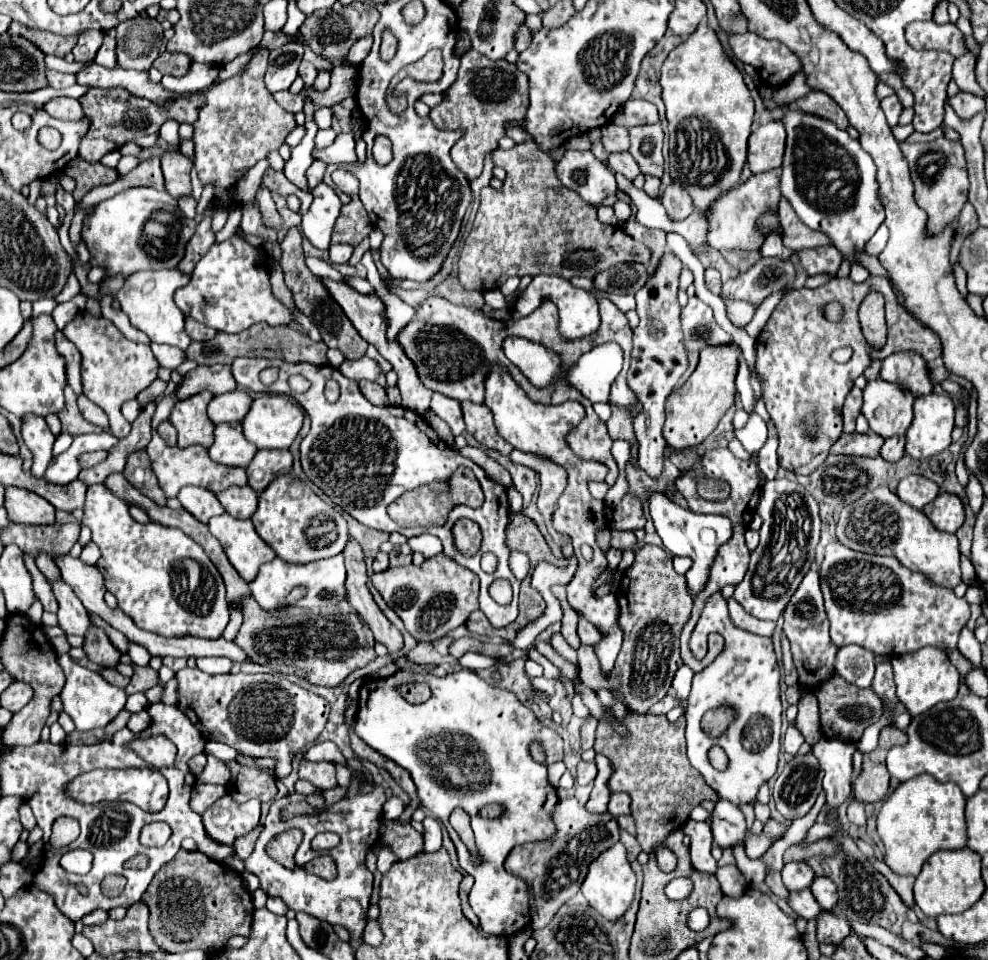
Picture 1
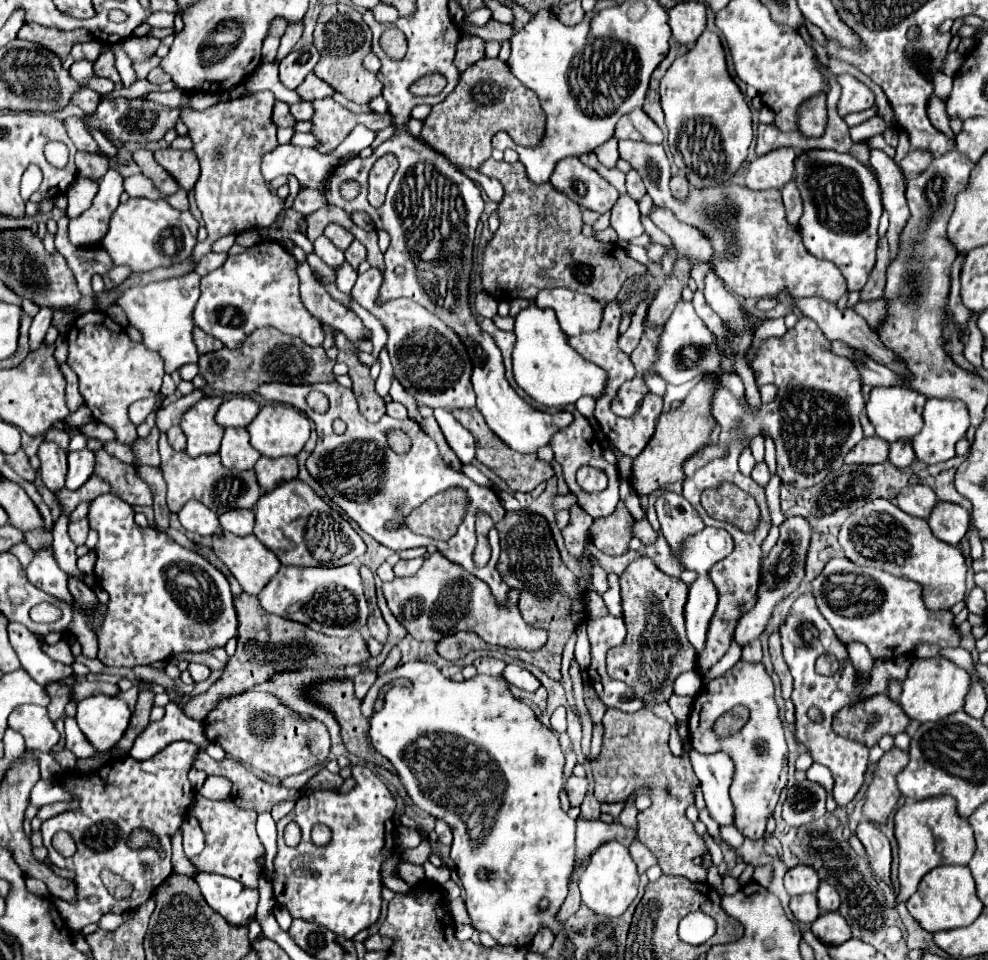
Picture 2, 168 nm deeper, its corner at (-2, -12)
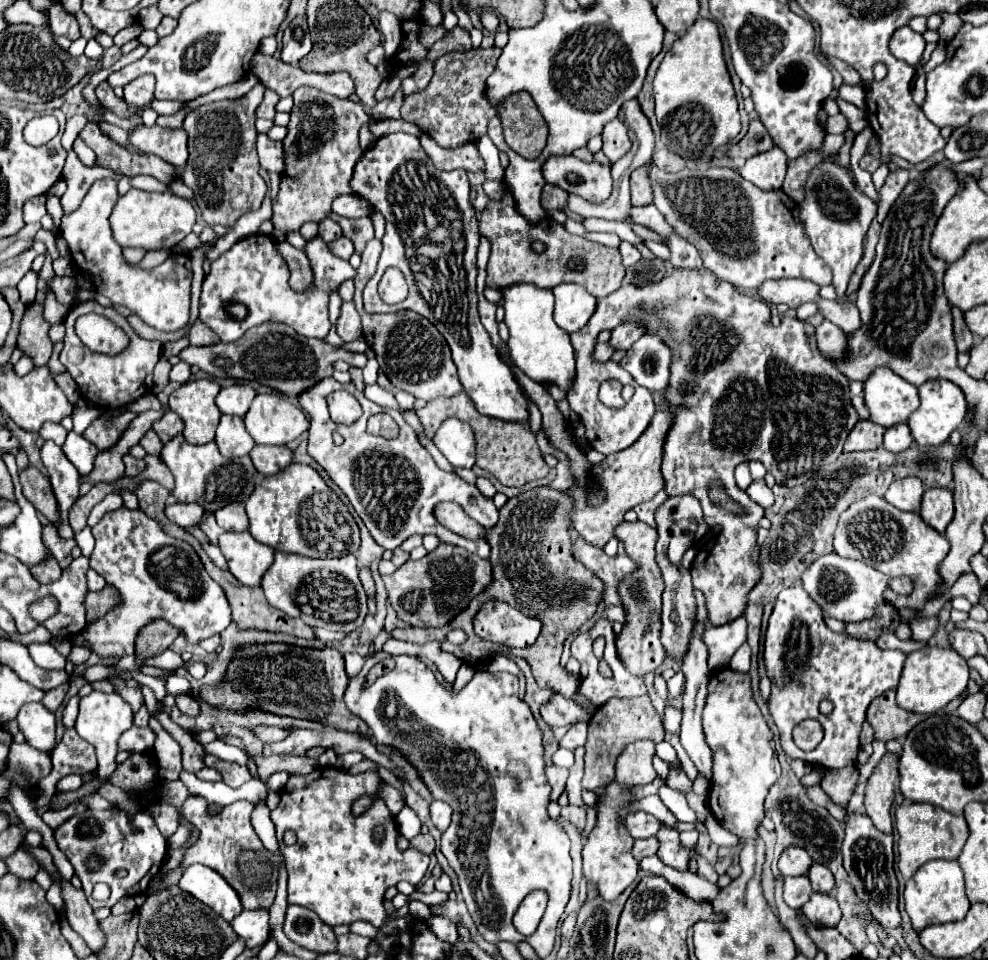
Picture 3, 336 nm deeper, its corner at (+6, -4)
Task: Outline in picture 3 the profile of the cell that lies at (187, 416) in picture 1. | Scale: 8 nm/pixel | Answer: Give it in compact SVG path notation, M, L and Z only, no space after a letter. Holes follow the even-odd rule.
M192 380L170 394L168 408L184 422L184 438L190 444L208 444L220 420L220 410L214 404L220 384L214 380Z

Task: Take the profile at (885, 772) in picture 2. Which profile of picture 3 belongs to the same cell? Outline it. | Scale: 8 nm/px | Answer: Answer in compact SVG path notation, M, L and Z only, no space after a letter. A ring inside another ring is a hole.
M886 752L866 784L864 808L874 826L882 832L892 832L890 806L894 800L894 782L898 778L898 754Z

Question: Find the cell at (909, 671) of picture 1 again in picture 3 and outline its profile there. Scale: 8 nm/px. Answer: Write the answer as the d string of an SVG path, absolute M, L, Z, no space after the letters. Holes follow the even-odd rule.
M926 646L918 652L908 654L900 676L900 684L896 688L896 702L900 708L910 712L934 714L964 692L968 684L968 672L970 668L966 660L956 650Z

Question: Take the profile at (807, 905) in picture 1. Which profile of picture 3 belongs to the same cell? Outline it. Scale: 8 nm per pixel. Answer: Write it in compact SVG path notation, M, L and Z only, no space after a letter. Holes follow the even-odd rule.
M786 876L784 878L784 900L790 908L800 910L810 900L810 894L812 894L812 888L810 888L808 876L798 876L798 878Z

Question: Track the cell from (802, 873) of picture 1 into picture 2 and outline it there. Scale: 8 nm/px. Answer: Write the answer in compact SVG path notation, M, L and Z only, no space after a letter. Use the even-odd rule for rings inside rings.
M798 864L798 866L790 868L784 876L784 886L786 886L790 896L816 892L818 884L820 884L820 878L818 878L816 870L812 866L806 866L806 864Z

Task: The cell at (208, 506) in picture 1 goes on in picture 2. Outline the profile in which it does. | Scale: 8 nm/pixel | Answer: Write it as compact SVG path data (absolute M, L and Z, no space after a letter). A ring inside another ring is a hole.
M190 500L190 502L178 512L178 520L180 520L180 524L182 524L184 530L198 532L198 534L202 534L202 536L214 534L214 532L220 528L220 522L218 522L216 512L212 512L210 508L206 508L204 504L200 504L200 502L196 502L196 500Z

